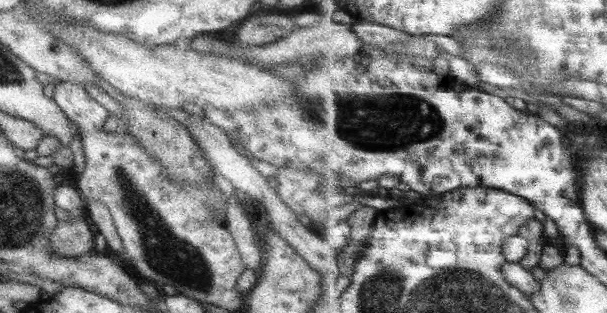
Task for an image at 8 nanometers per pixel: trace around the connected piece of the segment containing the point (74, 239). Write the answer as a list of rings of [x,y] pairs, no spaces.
[[[86,212],[69,213],[71,222],[57,223],[51,231],[51,246],[57,256],[64,258],[78,257],[93,253],[95,250],[95,237],[92,227],[86,222]]]

